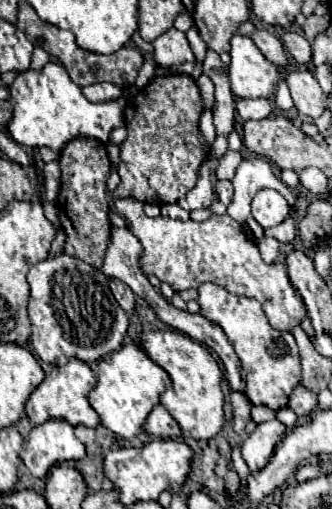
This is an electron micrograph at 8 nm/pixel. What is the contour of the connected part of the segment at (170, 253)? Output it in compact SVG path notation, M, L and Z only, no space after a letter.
M114 199L114 209L126 219L128 229L138 237L142 245L140 269L144 275L156 275L168 283L176 293L184 289L196 289L202 283L214 283L234 295L254 297L262 303L264 313L274 329L288 331L306 317L306 309L300 297L294 293L284 263L266 265L246 225L236 223L230 215L212 215L210 219L196 223L192 219L176 221L170 217L148 217L144 203L136 199Z

